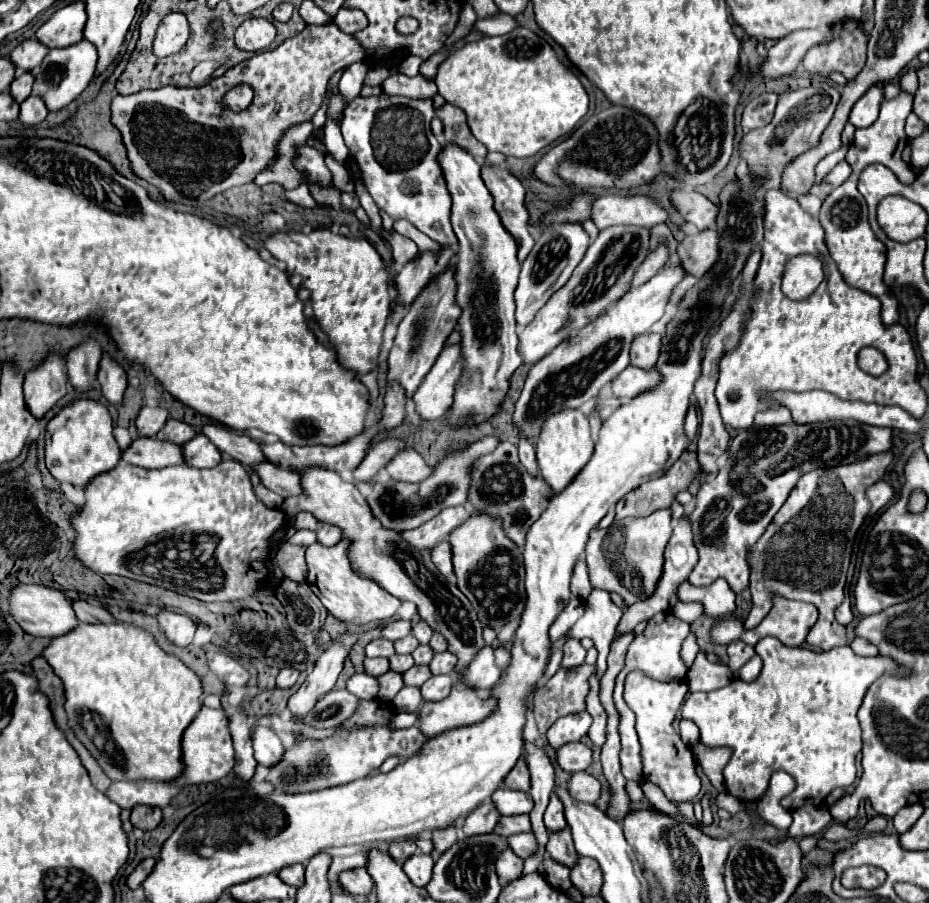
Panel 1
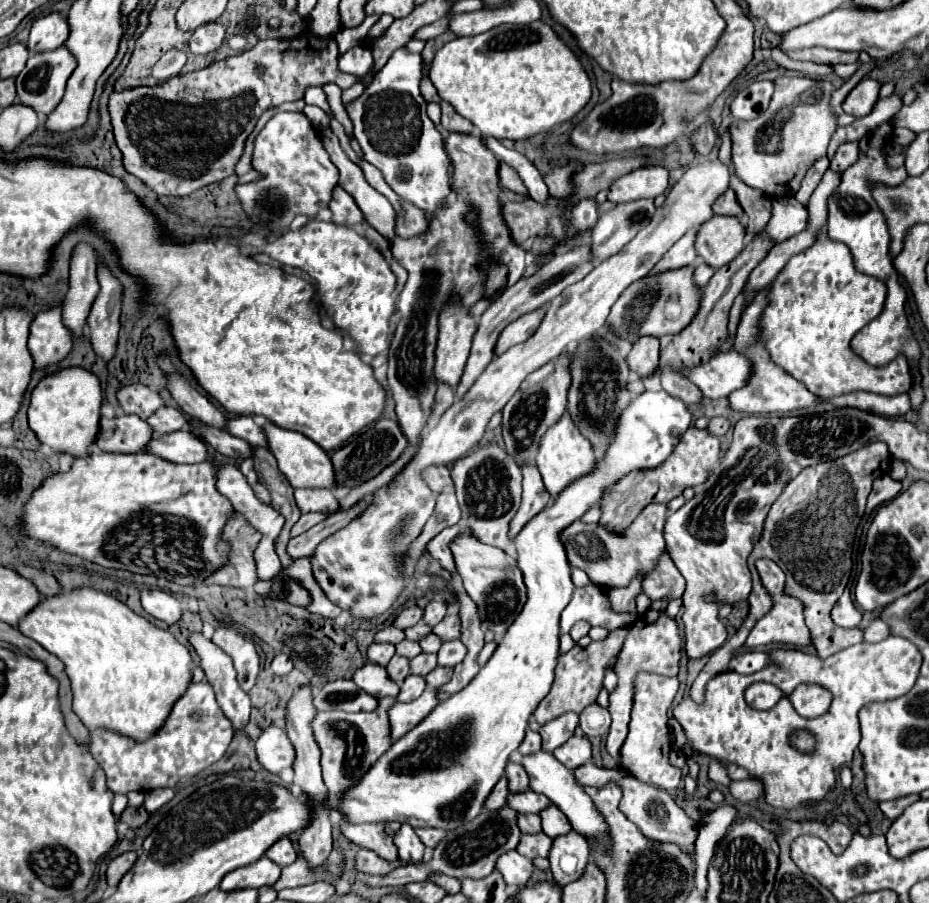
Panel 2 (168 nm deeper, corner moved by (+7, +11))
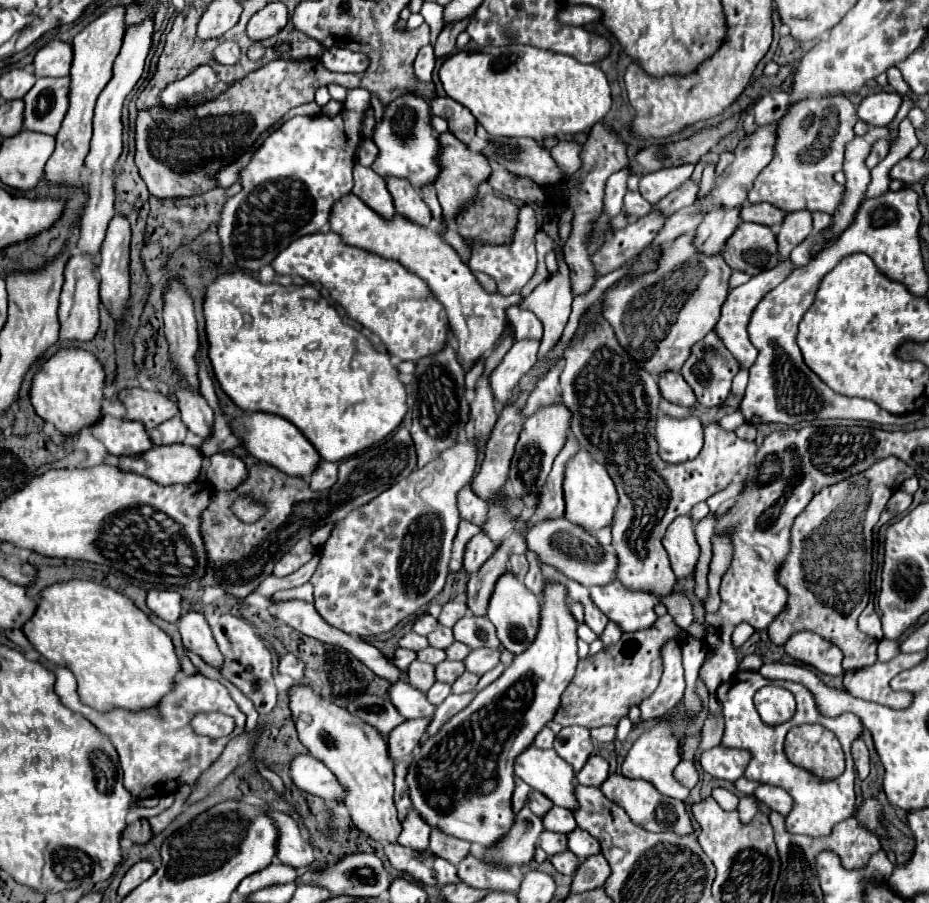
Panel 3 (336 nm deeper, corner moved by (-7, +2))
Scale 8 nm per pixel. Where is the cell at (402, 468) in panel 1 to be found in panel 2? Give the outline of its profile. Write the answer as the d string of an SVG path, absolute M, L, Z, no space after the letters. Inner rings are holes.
M432 467L424 471L424 479L428 481L428 487L434 493L442 493L446 487L452 485L452 477L450 477L450 467Z

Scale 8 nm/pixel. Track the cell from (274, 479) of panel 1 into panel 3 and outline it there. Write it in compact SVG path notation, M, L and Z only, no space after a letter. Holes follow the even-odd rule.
M176 390L178 396L178 408L180 408L180 418L188 426L192 434L196 434L202 442L210 438L210 428L212 428L212 408L206 404L206 400L198 392L188 392L188 390Z

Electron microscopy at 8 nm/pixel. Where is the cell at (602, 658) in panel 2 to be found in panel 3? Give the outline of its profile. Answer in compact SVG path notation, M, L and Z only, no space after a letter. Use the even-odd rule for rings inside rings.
M670 614L658 618L652 628L624 634L616 644L606 646L598 654L580 660L576 676L564 690L560 708L556 710L552 720L560 726L616 726L618 720L628 714L628 706L640 704L656 690L662 676L660 648L668 638L678 638L678 626L674 626Z

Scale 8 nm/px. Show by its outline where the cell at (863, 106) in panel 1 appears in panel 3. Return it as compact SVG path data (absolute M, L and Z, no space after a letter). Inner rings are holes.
M874 92L858 106L858 118L870 126L888 126L894 120L900 104L902 98L896 92Z

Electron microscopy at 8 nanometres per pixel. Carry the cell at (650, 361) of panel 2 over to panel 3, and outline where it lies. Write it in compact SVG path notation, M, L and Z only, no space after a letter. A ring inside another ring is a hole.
M680 372L660 374L660 378L658 378L658 386L660 386L662 398L670 400L672 404L690 408L690 406L696 402L692 388L684 382L684 378L680 376Z

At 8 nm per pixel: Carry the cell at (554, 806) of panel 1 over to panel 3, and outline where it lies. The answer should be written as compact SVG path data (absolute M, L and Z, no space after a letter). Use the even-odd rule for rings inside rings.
M574 828L568 834L568 850L574 852L576 856L580 856L580 860L582 860L582 858L588 858L590 854L600 852L600 844L588 832L584 832L580 828Z

